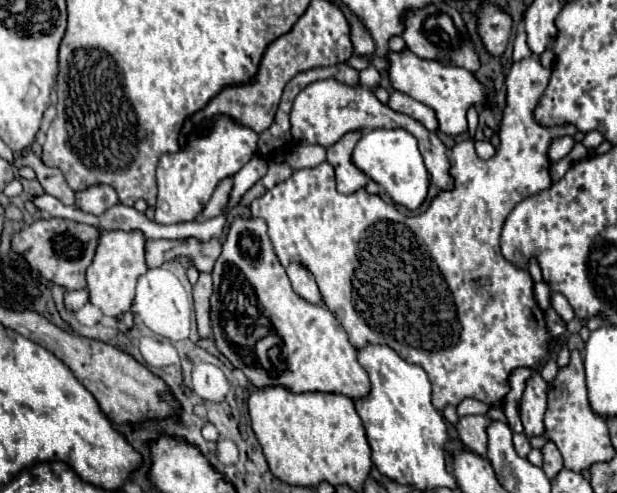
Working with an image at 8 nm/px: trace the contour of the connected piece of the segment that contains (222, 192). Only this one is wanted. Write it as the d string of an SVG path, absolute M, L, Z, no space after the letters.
M223 180L223 182L219 184L219 188L215 190L215 196L211 196L207 208L203 208L203 218L213 218L213 216L217 216L219 212L223 212L225 204L227 204L229 190L231 190L231 180Z

